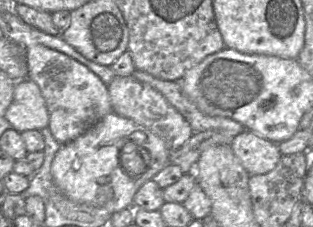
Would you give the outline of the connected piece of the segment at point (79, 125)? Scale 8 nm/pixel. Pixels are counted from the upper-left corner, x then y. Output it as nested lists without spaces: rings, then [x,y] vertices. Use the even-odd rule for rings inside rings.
[[[42,45],[28,46],[25,53],[27,78],[38,85],[49,113],[48,127],[61,145],[73,141],[112,111],[108,86],[83,64]]]

